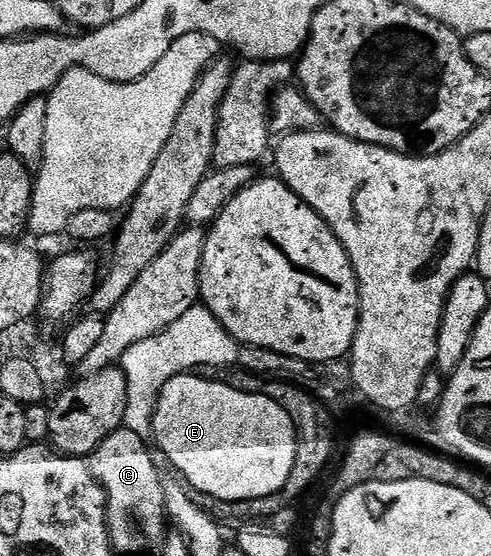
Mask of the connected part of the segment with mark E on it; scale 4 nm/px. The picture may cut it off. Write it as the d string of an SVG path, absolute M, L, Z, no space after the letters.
M190 372L180 373L179 376L169 379L169 383L165 383L165 387L159 393L159 402L155 408L155 436L153 438L158 452L165 454L171 461L173 467L179 471L183 471L185 473L185 479L189 479L189 482L198 491L203 491L207 495L216 496L219 500L228 502L252 501L253 499L261 499L274 493L280 493L285 487L285 483L289 479L289 475L299 459L299 438L295 428L295 421L288 415L286 407L279 404L276 398L266 397L263 393L246 393L245 390L235 389L222 379L210 381L207 377L199 376L203 375L192 375Z

